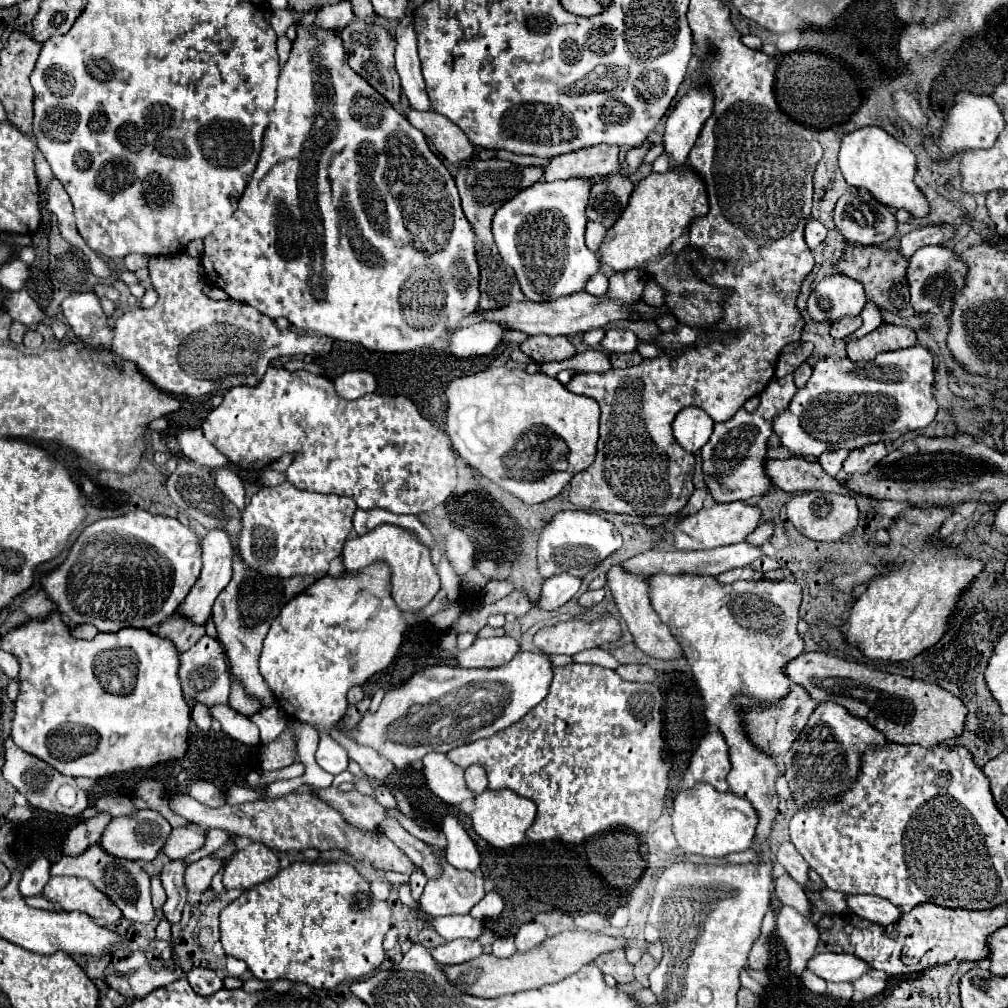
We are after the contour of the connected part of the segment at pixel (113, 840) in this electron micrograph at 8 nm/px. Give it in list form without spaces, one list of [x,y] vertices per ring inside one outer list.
[[[136,811],[132,815],[124,815],[124,817],[114,817],[108,827],[104,829],[102,837],[100,837],[100,847],[112,855],[112,857],[120,857],[120,859],[144,859],[144,861],[152,861],[158,851],[162,849],[164,841],[168,839],[172,827],[166,823],[166,819],[158,813],[158,811]]]

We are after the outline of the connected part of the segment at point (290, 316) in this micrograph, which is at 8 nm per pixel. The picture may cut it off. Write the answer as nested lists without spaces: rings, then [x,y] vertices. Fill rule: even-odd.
[[[296,23],[296,39],[292,41],[290,57],[282,65],[278,89],[276,89],[276,103],[272,107],[272,117],[268,123],[268,129],[264,131],[262,139],[262,151],[256,171],[250,177],[238,209],[228,217],[224,223],[220,223],[208,237],[204,237],[204,255],[202,265],[206,273],[206,281],[210,285],[216,285],[228,293],[230,299],[248,303],[250,307],[256,307],[260,313],[276,319],[286,317],[296,329],[314,333],[314,335],[326,335],[338,341],[350,341],[360,343],[366,349],[372,351],[384,351],[384,353],[402,353],[412,351],[420,347],[432,345],[432,341],[446,337],[458,323],[474,313],[478,309],[478,281],[480,271],[476,263],[476,251],[474,251],[474,231],[468,223],[468,219],[462,213],[458,189],[454,185],[452,175],[442,165],[442,161],[430,151],[426,137],[422,131],[418,131],[402,113],[398,113],[372,85],[368,85],[346,61],[346,49],[344,41],[340,41],[340,33],[332,29],[322,29],[316,23],[302,25]]]

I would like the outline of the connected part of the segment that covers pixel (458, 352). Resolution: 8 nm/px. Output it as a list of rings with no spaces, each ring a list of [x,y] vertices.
[[[488,321],[474,323],[468,327],[458,327],[450,333],[450,355],[462,357],[480,357],[492,353],[500,343],[506,329]]]

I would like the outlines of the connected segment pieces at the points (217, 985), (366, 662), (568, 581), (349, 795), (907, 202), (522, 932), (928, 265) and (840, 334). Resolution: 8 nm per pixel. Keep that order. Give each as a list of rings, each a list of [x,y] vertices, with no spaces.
[[[192,969],[188,973],[188,983],[198,995],[212,995],[224,987],[222,979],[210,969]]]
[[[382,561],[364,567],[354,575],[344,571],[340,577],[326,575],[316,579],[308,589],[292,597],[292,601],[288,601],[280,615],[272,621],[258,659],[260,675],[274,693],[278,705],[290,717],[304,721],[318,731],[320,747],[316,751],[316,761],[324,771],[338,775],[346,771],[350,761],[348,753],[344,757],[344,749],[330,737],[330,731],[346,713],[348,689],[354,685],[364,685],[374,673],[386,669],[392,663],[406,627],[406,619],[390,595],[390,569]]]
[[[568,573],[546,579],[542,585],[542,593],[538,597],[538,607],[544,611],[554,611],[562,607],[566,601],[570,601],[576,595],[580,583],[582,583],[580,577],[572,577]]]
[[[310,787],[312,793],[316,793],[322,801],[330,803],[332,807],[336,807],[344,819],[364,831],[372,831],[378,827],[380,821],[384,821],[388,817],[388,809],[382,807],[376,797],[370,795],[362,795],[360,791],[352,789],[352,791],[340,791],[336,787],[328,787],[328,789],[314,789]]]
[[[862,127],[858,131],[844,135],[840,147],[840,171],[848,185],[868,189],[870,195],[882,205],[904,209],[914,217],[926,217],[930,213],[926,197],[914,185],[916,173],[914,153],[880,127]]]
[[[530,921],[530,923],[522,925],[516,933],[516,949],[518,951],[530,951],[532,947],[540,945],[546,937],[548,937],[546,927],[536,923],[536,921]]]
[[[942,245],[920,247],[908,259],[908,269],[906,269],[912,307],[920,313],[928,313],[930,309],[942,305],[944,299],[952,299],[954,293],[958,293],[960,287],[964,285],[964,275],[966,275],[966,265],[960,261],[960,257],[952,249]]]
[[[844,317],[840,321],[834,321],[832,327],[830,327],[830,335],[834,339],[844,339],[848,335],[852,335],[856,329],[862,325],[862,319],[860,317]]]

